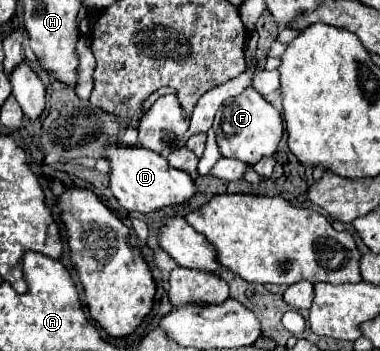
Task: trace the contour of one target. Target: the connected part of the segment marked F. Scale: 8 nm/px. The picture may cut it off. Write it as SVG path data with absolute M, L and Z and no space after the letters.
M248 86L242 94L226 100L218 108L212 128L216 132L222 156L236 158L246 164L256 164L260 158L272 156L284 134L282 114L254 86Z

